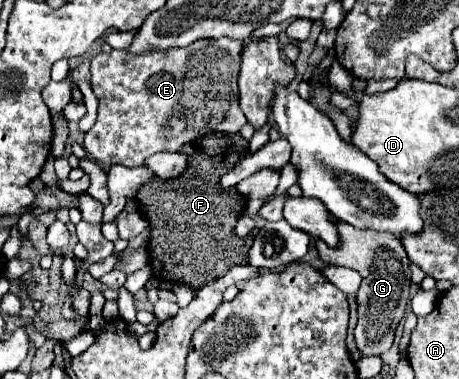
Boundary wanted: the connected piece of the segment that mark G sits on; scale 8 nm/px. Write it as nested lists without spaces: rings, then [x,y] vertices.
[[[336,221],[336,231],[340,233],[340,245],[336,249],[324,245],[324,241],[314,239],[314,245],[322,261],[330,265],[342,265],[358,271],[362,275],[362,285],[358,289],[358,325],[354,329],[356,345],[362,355],[382,355],[390,349],[394,341],[394,331],[404,317],[410,289],[410,261],[398,237],[392,233],[380,233],[374,229],[356,229],[344,221]]]

